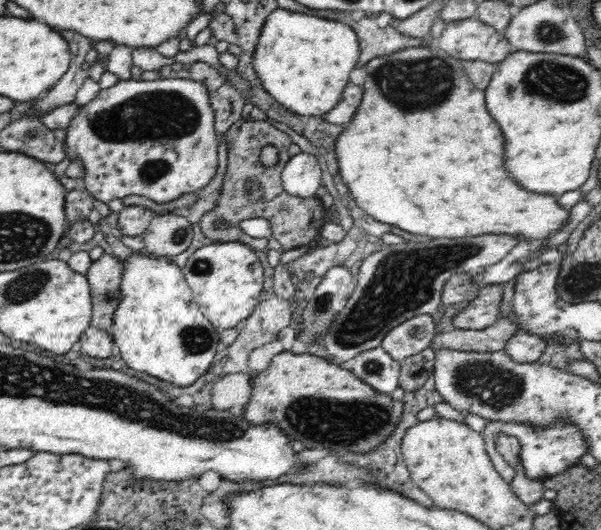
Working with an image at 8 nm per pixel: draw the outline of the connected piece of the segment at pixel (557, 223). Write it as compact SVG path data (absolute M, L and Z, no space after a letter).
M433 43L418 47L406 47L406 49L400 49L392 55L370 59L366 63L365 81L363 85L364 97L362 97L360 107L358 107L356 115L352 117L352 121L344 124L344 131L336 139L336 156L340 176L348 186L352 197L358 206L376 221L388 223L390 226L396 226L408 233L414 233L414 235L428 235L434 239L460 239L493 233L494 235L519 237L520 240L528 239L532 244L554 235L568 221L570 210L562 208L556 202L559 196L526 191L508 175L508 171L504 167L504 153L506 153L504 133L498 127L498 123L488 115L484 91L475 88L473 81L463 68L461 60L448 55Z

